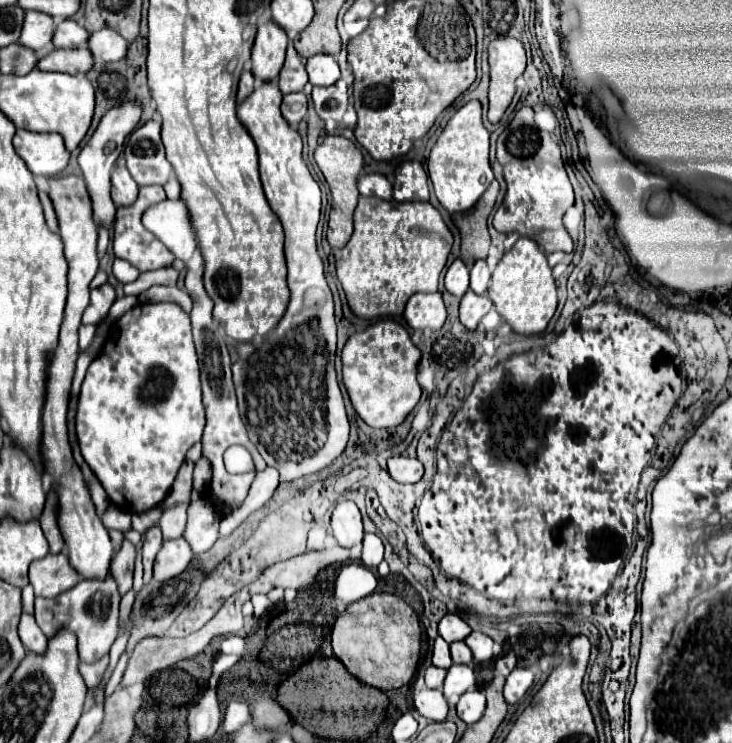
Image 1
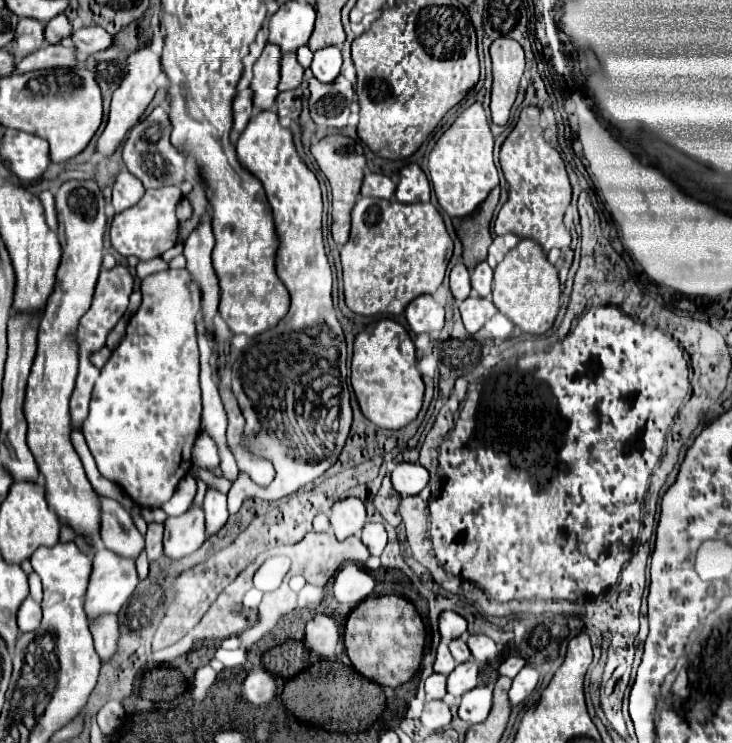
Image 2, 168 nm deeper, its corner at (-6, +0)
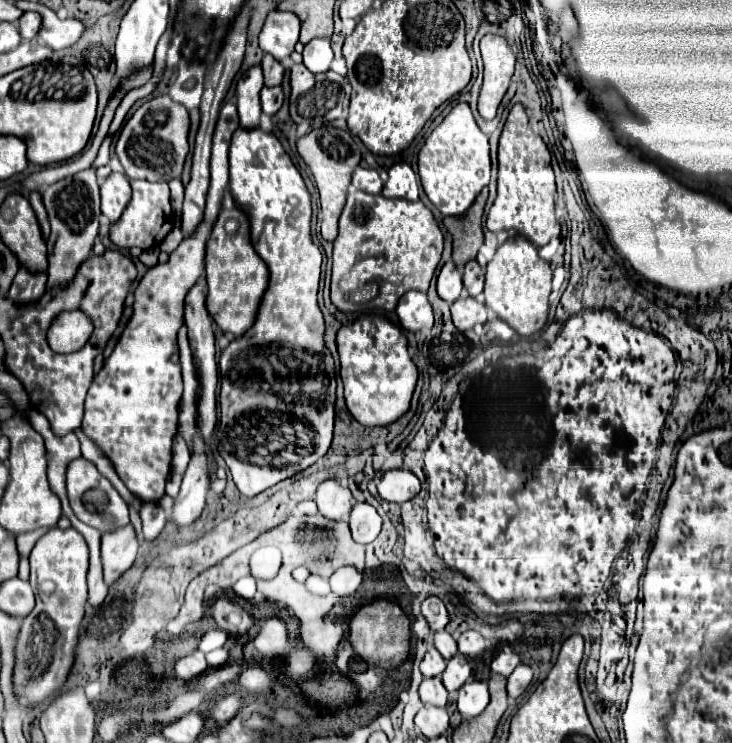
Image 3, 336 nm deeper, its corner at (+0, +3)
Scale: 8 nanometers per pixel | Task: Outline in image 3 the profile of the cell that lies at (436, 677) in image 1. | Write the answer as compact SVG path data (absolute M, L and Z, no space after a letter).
M438 676L436 678L426 678L420 684L420 698L426 706L444 708L448 704L448 692L446 692L446 688L444 688L444 684Z

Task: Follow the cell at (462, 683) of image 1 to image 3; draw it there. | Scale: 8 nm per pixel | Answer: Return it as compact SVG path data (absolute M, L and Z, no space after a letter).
M456 654L448 660L446 670L442 672L442 684L448 692L456 692L464 682L472 676L470 658L464 654Z

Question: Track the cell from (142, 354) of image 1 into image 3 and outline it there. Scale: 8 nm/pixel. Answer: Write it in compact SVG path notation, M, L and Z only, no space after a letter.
M232 102L224 104L216 122L210 158L210 186L204 220L170 254L166 264L150 268L136 288L134 314L122 332L112 356L94 376L84 402L80 432L88 436L114 464L126 488L140 500L160 500L170 474L172 448L178 424L178 402L182 396L180 366L170 362L178 350L176 334L184 320L184 296L204 274L204 244L222 210L228 188L228 146L238 128L238 112Z

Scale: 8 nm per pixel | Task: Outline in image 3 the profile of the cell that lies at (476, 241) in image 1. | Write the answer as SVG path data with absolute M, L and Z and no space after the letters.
M484 188L480 192L480 196L474 200L472 208L458 216L458 218L444 218L444 226L446 230L452 234L454 240L454 252L452 252L452 260L456 264L456 268L464 268L464 264L472 258L476 258L478 248L484 242L484 234L482 234L482 212L484 212L484 204L488 198L488 188Z

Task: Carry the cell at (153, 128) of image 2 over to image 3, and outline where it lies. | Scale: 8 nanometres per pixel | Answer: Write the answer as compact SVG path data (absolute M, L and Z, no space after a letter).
M168 94L156 96L144 102L132 118L124 124L120 138L116 142L116 154L124 166L128 178L140 178L150 182L180 178L184 168L184 158L188 154L188 110L174 102Z

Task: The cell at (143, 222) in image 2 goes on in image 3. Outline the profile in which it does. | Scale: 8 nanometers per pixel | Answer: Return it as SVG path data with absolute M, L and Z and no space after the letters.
M130 180L130 188L132 188L130 204L126 206L122 218L110 228L110 238L122 250L128 250L132 246L148 250L150 246L158 246L172 230L174 214L170 206L170 188L166 182L152 184L148 180Z

